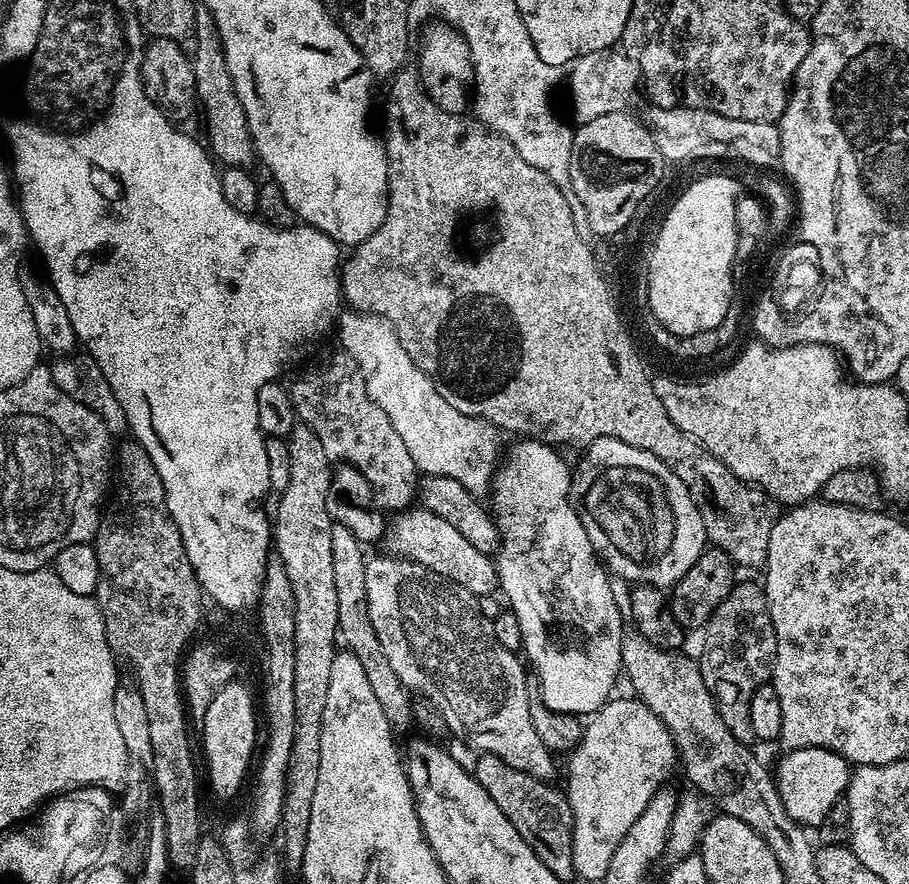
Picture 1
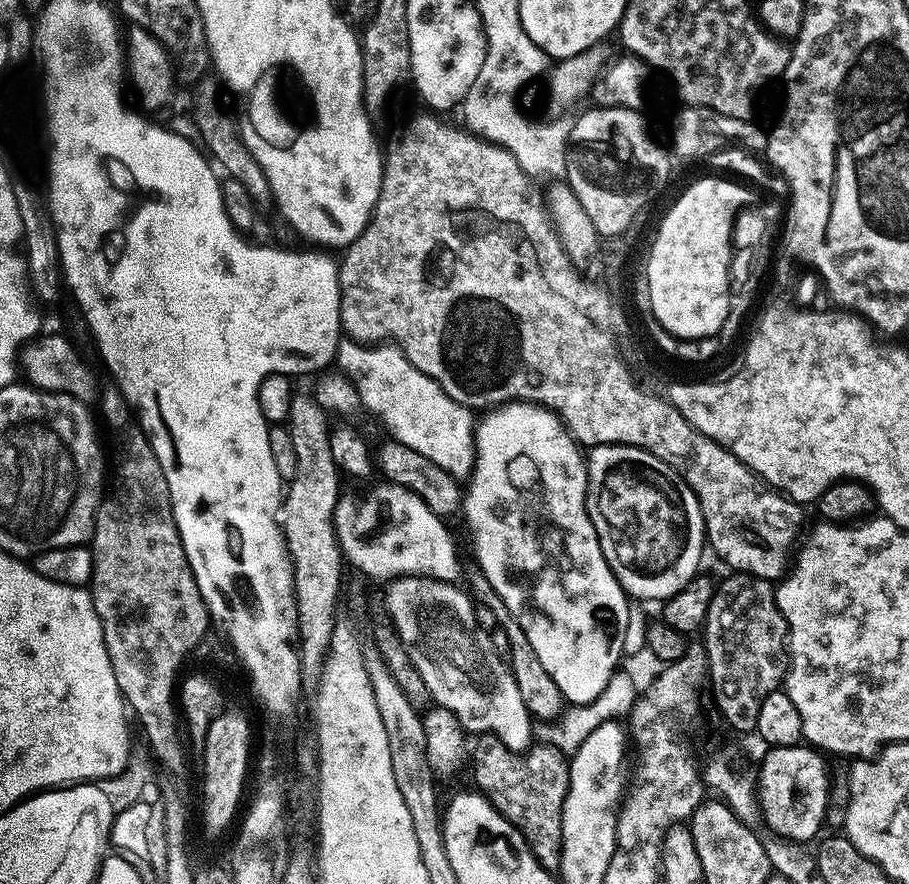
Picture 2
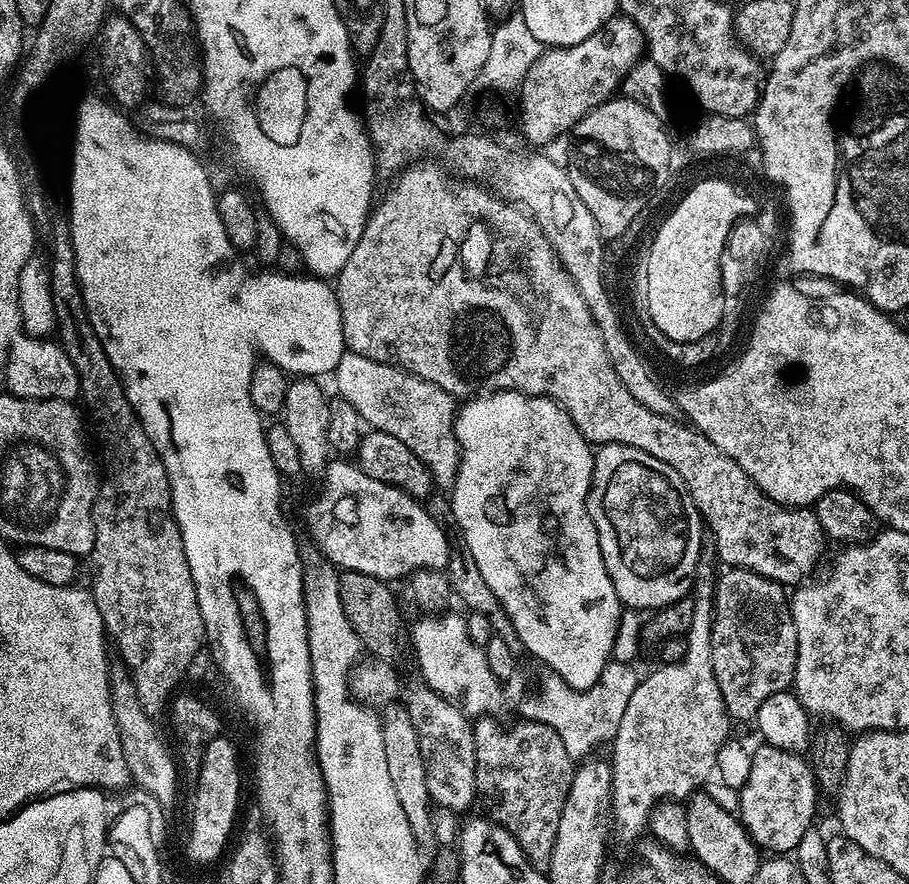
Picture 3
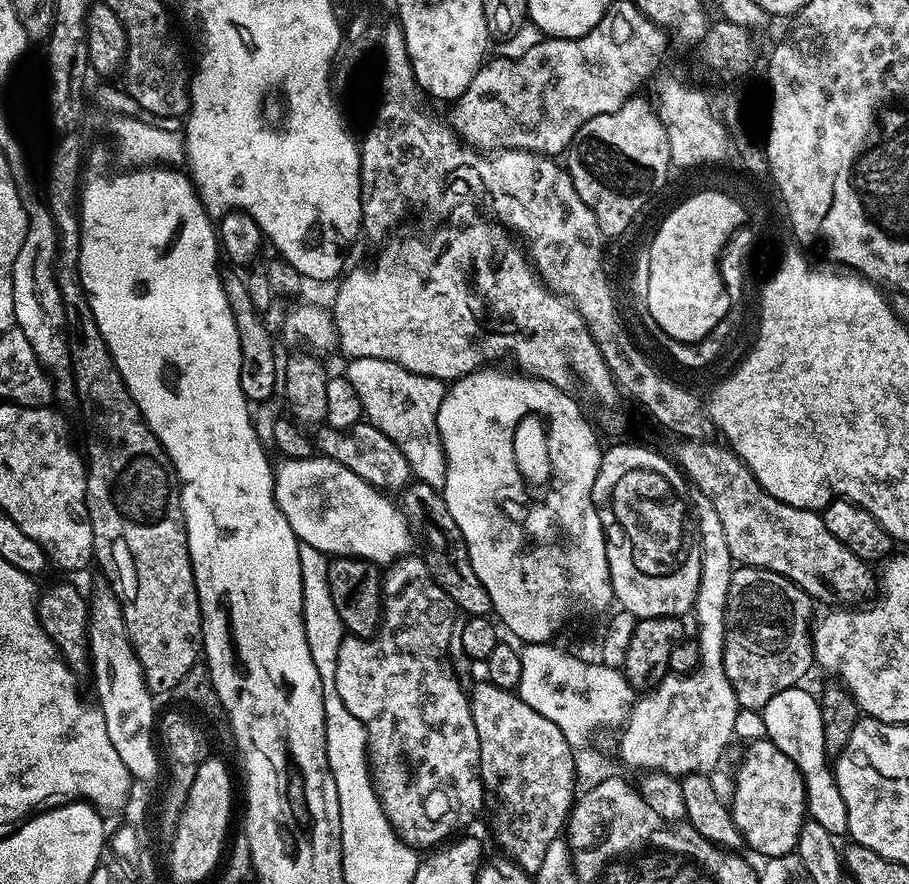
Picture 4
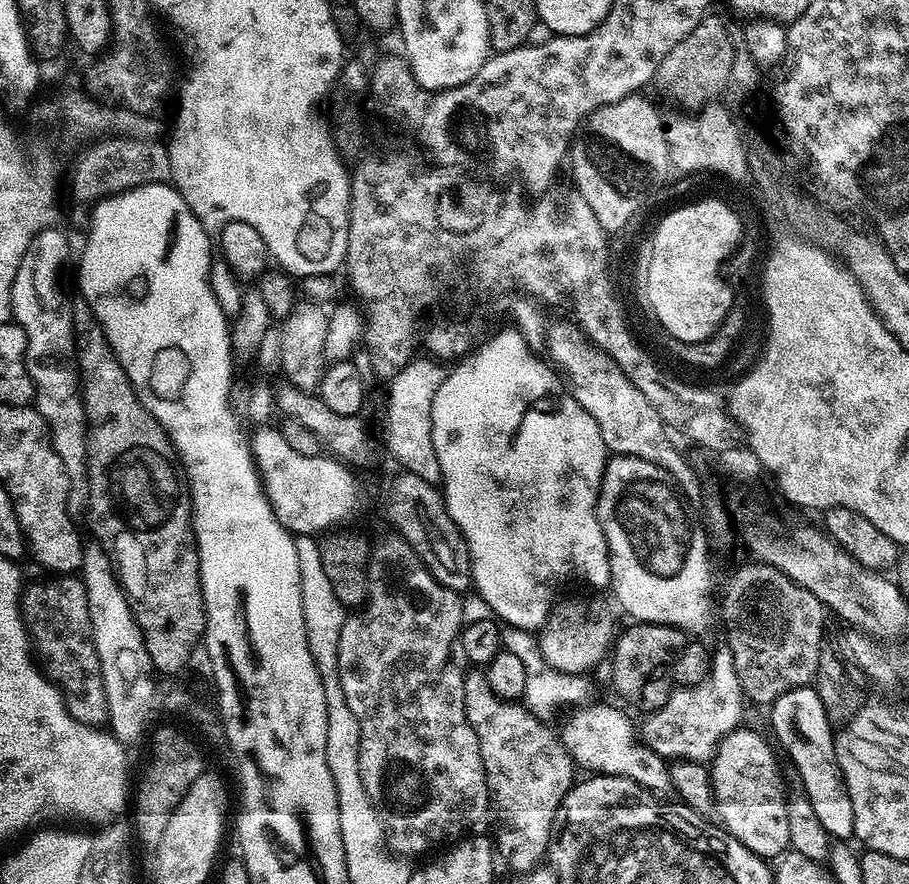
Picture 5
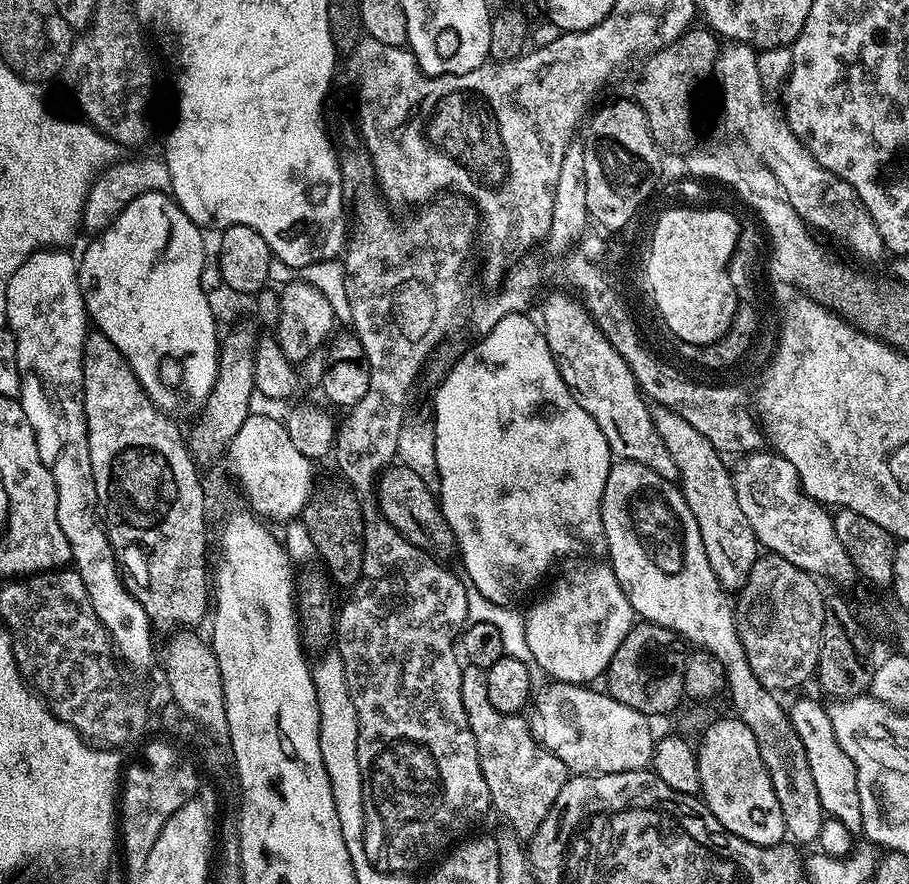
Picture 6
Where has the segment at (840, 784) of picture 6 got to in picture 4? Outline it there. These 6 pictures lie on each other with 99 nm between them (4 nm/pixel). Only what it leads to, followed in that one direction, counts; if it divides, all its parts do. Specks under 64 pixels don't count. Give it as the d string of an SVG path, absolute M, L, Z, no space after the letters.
M804 686L787 688L766 702L762 716L763 735L772 740L774 746L778 746L778 750L782 750L782 754L786 754L786 758L790 758L802 774L807 815L832 836L843 837L848 830L846 802L842 802L842 794L836 785L836 774L822 738L819 699L815 695L811 696Z

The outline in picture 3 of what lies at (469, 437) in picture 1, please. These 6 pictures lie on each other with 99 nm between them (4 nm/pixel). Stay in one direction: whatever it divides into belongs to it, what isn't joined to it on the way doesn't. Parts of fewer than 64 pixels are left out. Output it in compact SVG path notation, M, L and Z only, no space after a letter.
M345 351L334 373L339 399L349 400L369 429L394 434L430 470L441 489L451 489L460 465L456 441L456 413L453 397L446 390L426 382L392 362L371 360L362 354Z

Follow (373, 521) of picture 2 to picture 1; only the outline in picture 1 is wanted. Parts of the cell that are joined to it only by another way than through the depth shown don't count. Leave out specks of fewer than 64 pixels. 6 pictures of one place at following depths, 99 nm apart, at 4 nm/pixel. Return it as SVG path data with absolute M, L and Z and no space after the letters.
M413 506L397 515L388 528L388 548L393 557L421 564L434 574L442 574L450 582L470 590L477 598L490 596L497 591L496 565L493 557L482 550L474 550L450 522L438 518L438 514L427 512L423 506Z

